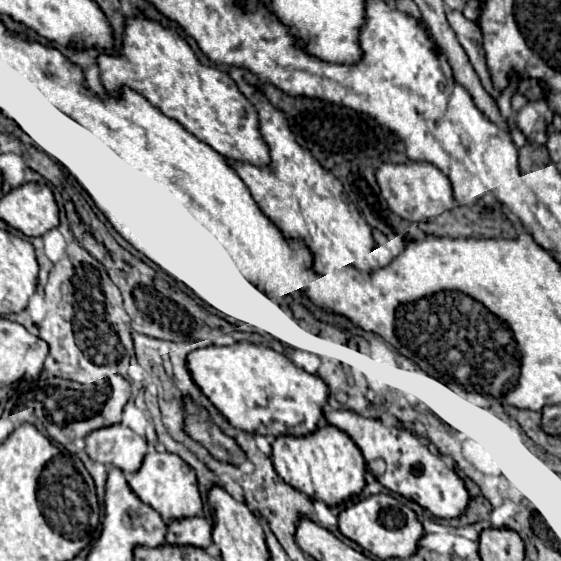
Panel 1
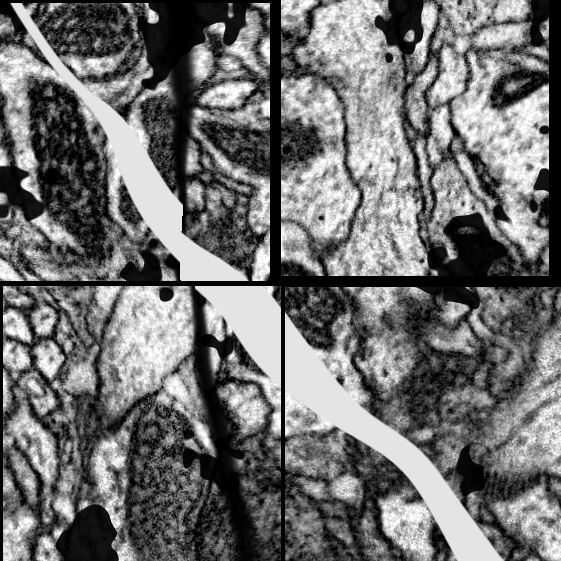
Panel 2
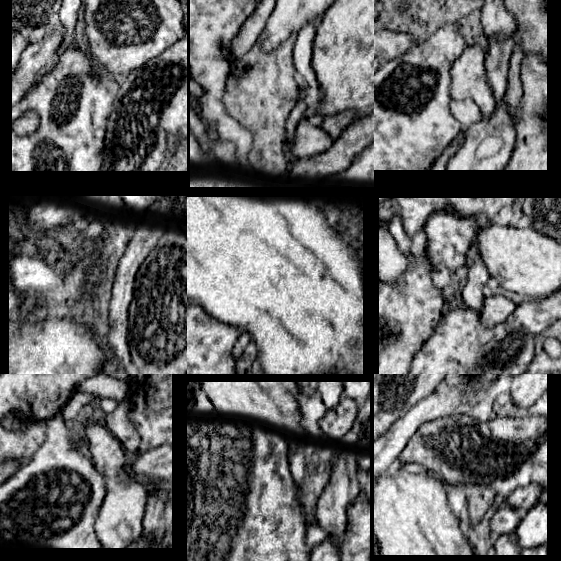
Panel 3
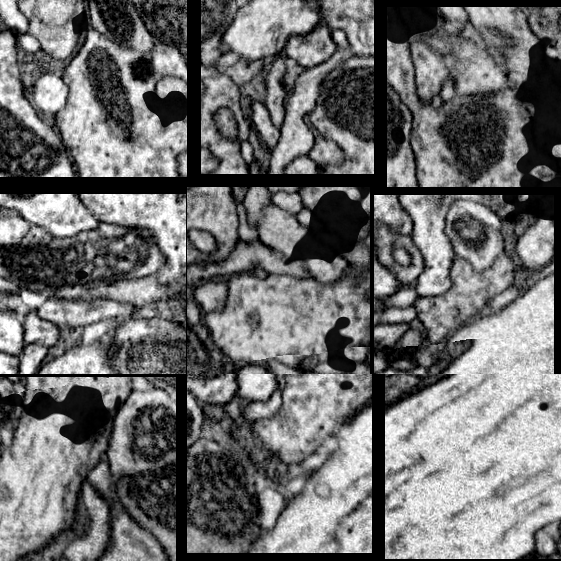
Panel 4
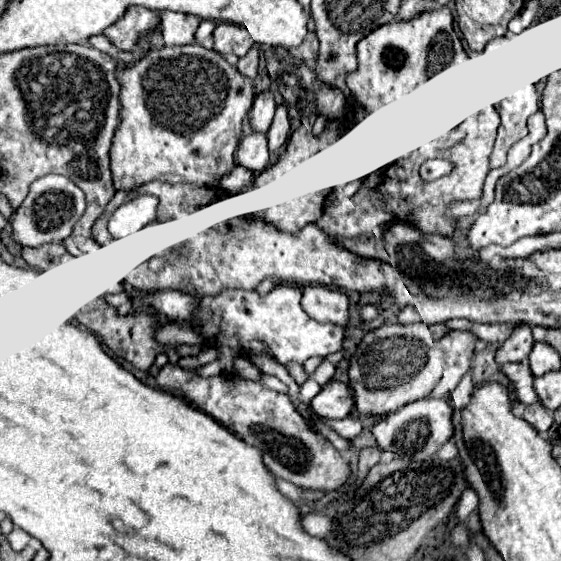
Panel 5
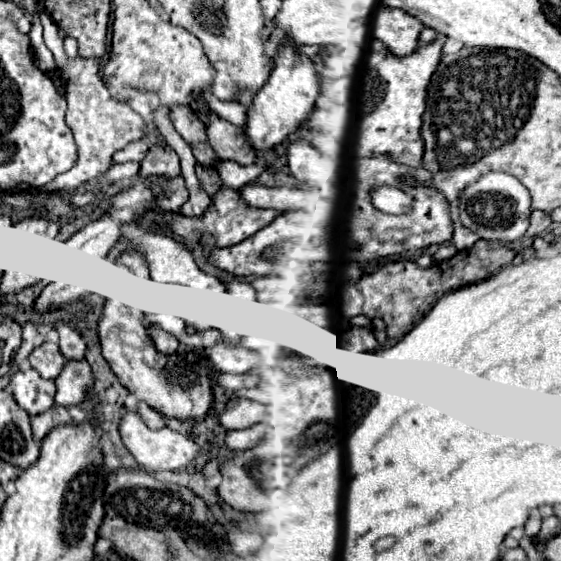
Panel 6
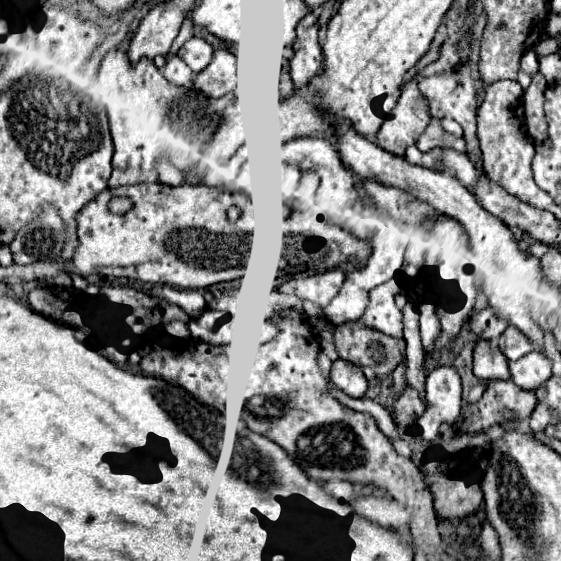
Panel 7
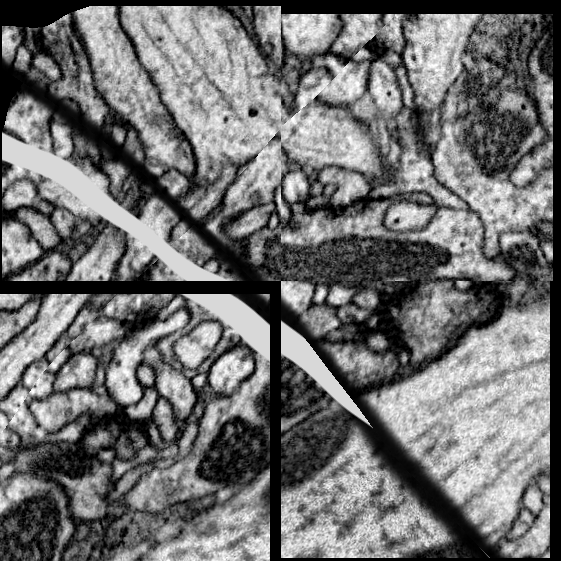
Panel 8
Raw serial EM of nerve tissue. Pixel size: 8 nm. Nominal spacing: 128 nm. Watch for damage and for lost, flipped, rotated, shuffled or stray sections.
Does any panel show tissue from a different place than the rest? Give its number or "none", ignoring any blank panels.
1

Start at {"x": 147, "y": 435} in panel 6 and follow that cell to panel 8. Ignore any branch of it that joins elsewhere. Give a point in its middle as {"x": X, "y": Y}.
{"x": 128, "y": 355}

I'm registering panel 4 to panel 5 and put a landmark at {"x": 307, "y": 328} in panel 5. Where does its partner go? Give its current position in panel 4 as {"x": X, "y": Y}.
{"x": 241, "y": 320}

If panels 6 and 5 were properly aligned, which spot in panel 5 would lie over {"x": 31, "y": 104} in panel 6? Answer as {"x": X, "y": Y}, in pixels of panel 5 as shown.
{"x": 556, "y": 141}

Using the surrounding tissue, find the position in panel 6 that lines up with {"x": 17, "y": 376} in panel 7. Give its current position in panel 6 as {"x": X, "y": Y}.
{"x": 504, "y": 341}

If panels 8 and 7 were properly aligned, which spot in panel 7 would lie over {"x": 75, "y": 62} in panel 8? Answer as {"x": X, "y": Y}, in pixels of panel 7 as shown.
{"x": 494, "y": 48}

